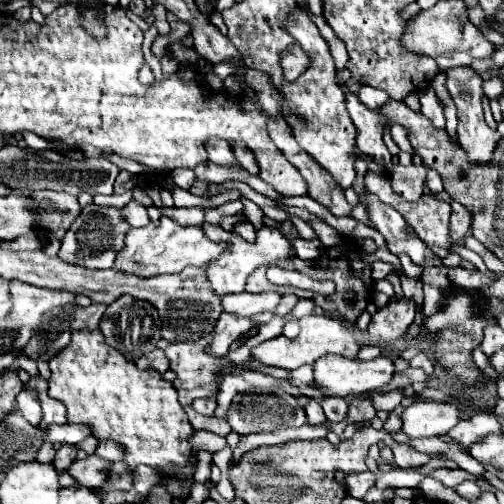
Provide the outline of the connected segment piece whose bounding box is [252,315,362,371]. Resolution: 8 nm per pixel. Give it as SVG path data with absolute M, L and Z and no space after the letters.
M308 315L300 319L300 333L294 339L288 339L284 335L274 337L270 341L264 341L262 345L252 349L252 357L260 359L268 367L284 367L284 369L298 369L302 365L312 365L316 359L328 353L340 353L344 357L356 357L362 349L360 343L354 341L354 325L330 315Z

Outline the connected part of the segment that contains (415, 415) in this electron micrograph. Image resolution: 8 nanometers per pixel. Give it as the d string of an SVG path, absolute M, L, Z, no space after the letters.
M416 401L402 413L402 431L408 437L448 433L460 421L460 407L452 403Z

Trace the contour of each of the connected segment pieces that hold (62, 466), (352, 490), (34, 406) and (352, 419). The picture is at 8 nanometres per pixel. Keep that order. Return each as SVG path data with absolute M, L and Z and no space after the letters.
M62 445L62 447L58 449L56 457L54 457L56 469L66 471L66 469L72 465L72 461L76 459L76 455L78 455L78 447L76 447L76 445Z
M354 473L354 475L348 474L348 477L346 477L346 491L352 497L362 499L372 485L374 485L374 475L372 473Z
M22 391L18 397L16 397L16 403L18 403L18 411L22 413L22 417L32 423L32 425L38 425L42 421L42 407L40 407L40 401L34 393L30 391Z
M366 395L364 399L358 399L358 401L354 401L354 403L350 405L346 423L354 423L354 425L362 423L362 425L364 425L364 421L370 421L370 419L374 419L374 417L376 417L376 409L372 407L372 403L368 401L368 395Z

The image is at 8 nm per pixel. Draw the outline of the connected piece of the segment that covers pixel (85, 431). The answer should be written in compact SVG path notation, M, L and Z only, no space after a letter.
M50 425L48 427L48 441L50 443L80 443L86 437L96 437L90 433L92 429L86 425Z

